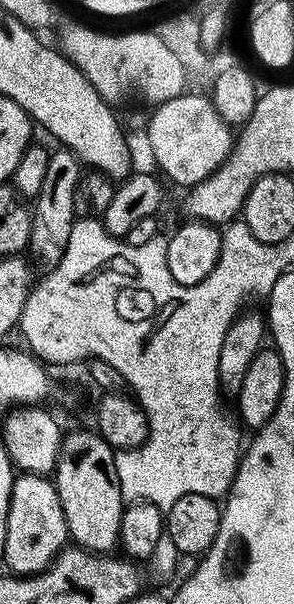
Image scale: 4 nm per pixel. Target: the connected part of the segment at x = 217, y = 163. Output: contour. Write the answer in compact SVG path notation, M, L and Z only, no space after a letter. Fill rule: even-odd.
M184 92L179 97L158 103L155 107L149 122L145 125L145 131L149 136L151 147L155 153L156 167L162 175L184 188L197 186L205 178L209 177L226 161L232 150L235 140L231 136L230 125L222 120L218 110L215 108L212 99L208 95L191 94Z

